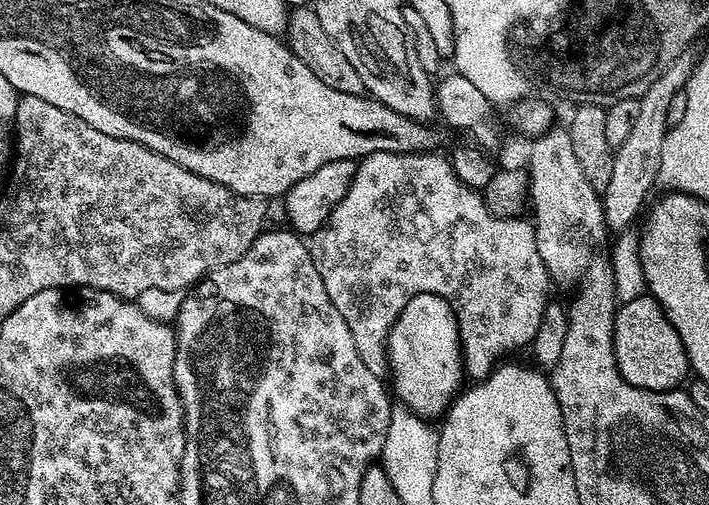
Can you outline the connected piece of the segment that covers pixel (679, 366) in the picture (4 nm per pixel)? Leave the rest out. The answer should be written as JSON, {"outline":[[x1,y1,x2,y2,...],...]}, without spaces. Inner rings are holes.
{"outline":[[651,294,634,298,634,302,620,304,616,309,616,321,612,331,612,345,616,351,616,365,620,377,639,388,666,392,677,387,684,375,689,375,688,355,678,338,678,330,666,318]]}

